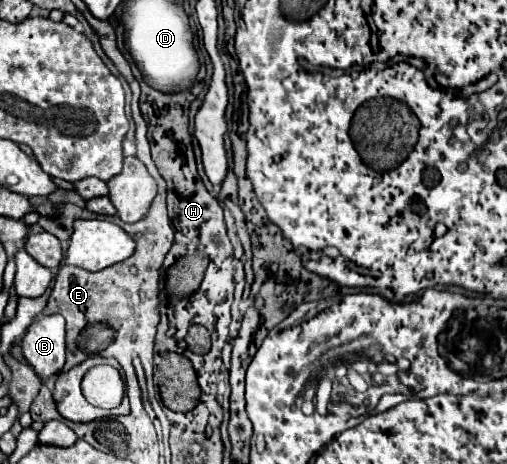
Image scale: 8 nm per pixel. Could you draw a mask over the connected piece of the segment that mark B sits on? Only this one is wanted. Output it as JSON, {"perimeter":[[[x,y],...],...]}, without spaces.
{"perimeter":[[[61,315],[33,319],[21,339],[21,349],[41,381],[61,373],[65,365],[65,319]]]}

